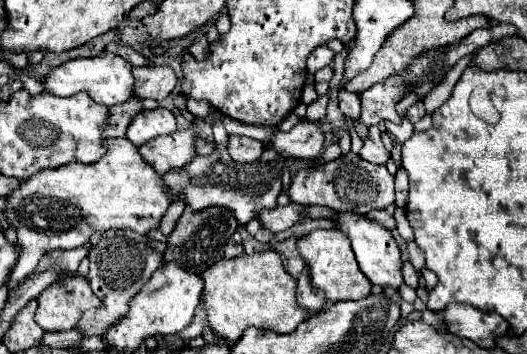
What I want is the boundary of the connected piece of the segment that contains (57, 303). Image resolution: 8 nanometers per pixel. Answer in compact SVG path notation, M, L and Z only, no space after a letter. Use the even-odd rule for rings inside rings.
M70 276L48 286L38 296L38 310L34 318L44 332L64 332L76 328L80 316L96 306L100 306L100 300L94 296L88 280Z

